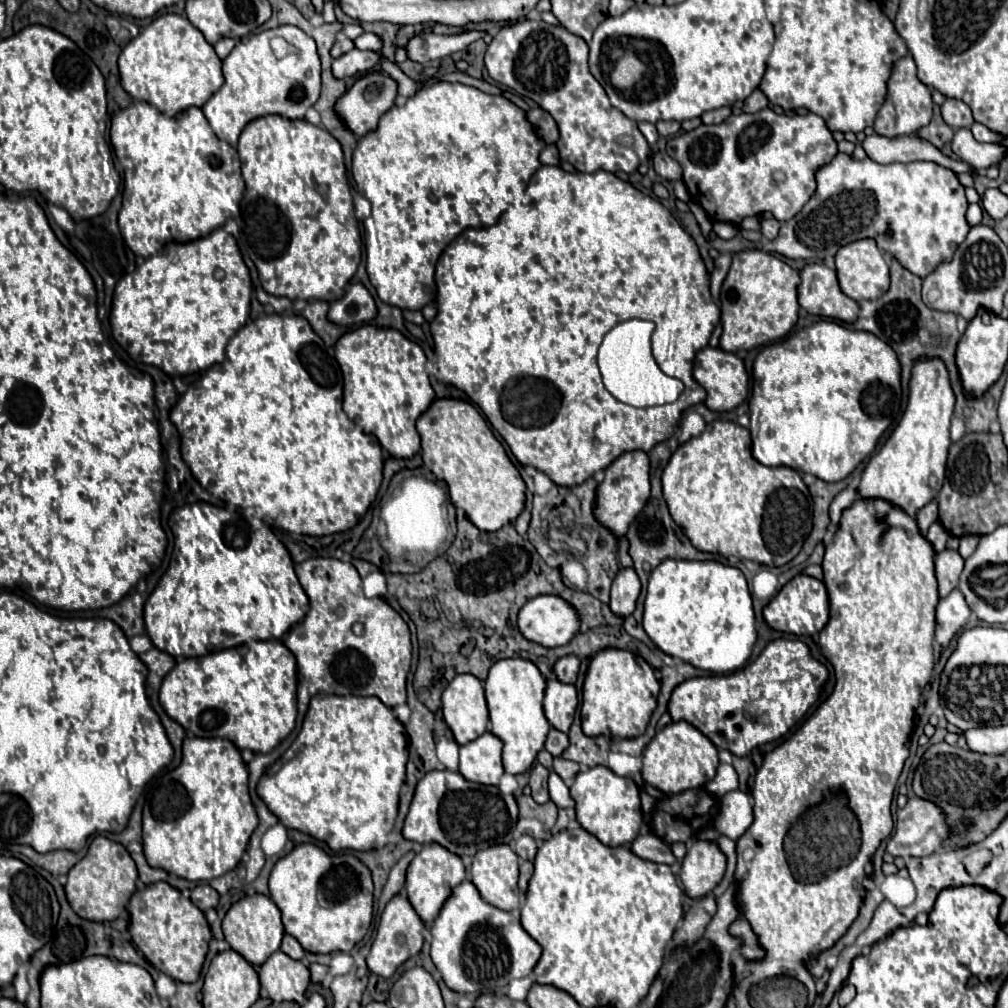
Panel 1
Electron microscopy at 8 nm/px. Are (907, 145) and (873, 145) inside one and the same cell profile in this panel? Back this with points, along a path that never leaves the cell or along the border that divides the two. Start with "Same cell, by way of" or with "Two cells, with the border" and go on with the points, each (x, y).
Same cell, by way of (890, 151)

